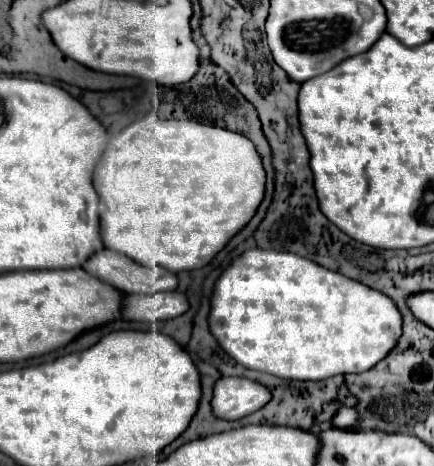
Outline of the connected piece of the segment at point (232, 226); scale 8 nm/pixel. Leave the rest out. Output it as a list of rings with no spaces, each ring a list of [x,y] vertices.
[[[151,112],[145,118],[129,124],[127,128],[123,128],[121,132],[111,136],[111,140],[107,142],[107,146],[101,154],[101,160],[93,172],[93,184],[95,184],[95,190],[101,200],[101,240],[103,240],[105,248],[125,254],[127,258],[131,258],[143,266],[157,266],[157,268],[167,268],[169,272],[181,272],[181,270],[195,270],[195,268],[209,264],[209,260],[227,244],[227,240],[233,234],[237,234],[253,218],[257,206],[263,200],[265,170],[261,166],[261,158],[259,158],[255,146],[243,134],[229,132],[229,130],[215,128],[215,126],[205,126],[205,124],[199,124],[193,120],[161,120],[161,118],[157,118],[155,112]]]

